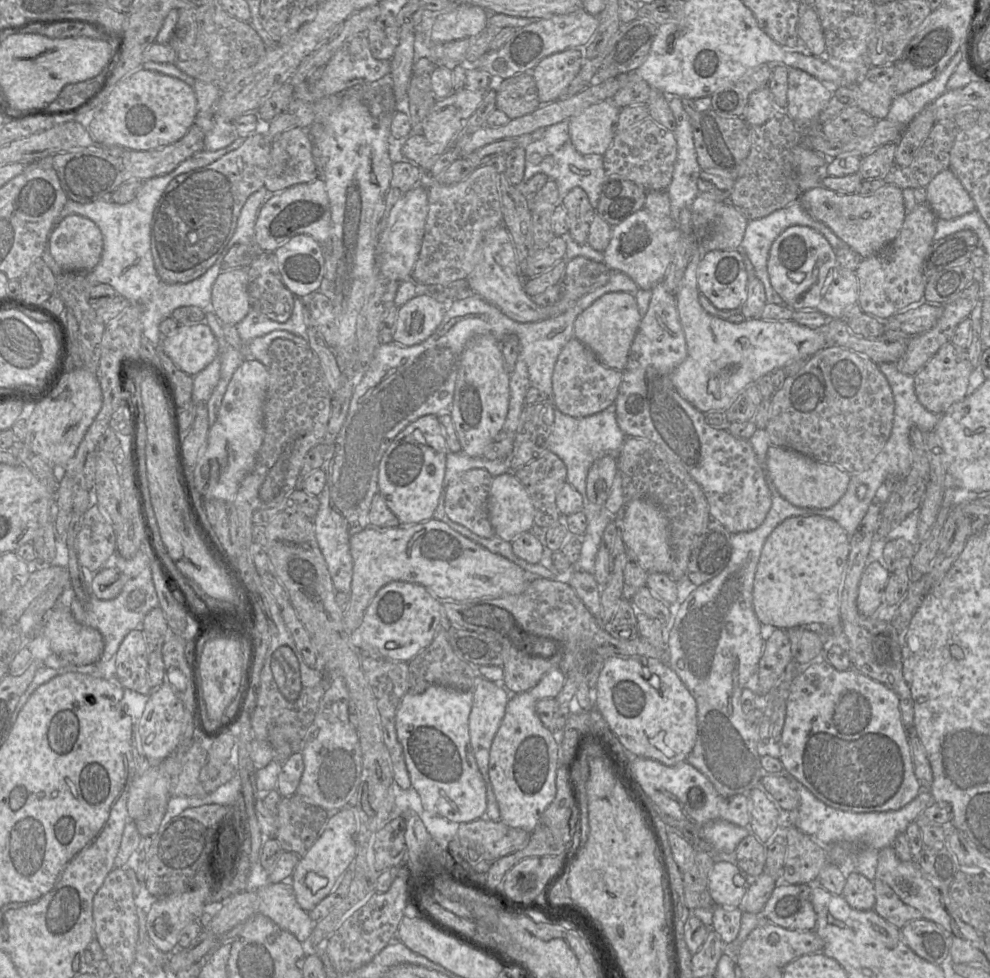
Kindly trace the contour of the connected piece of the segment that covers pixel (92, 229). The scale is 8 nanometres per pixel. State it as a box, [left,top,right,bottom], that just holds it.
[48,215,103,272]

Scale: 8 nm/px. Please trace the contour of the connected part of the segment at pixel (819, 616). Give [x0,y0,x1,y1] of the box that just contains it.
[753,515,849,635]

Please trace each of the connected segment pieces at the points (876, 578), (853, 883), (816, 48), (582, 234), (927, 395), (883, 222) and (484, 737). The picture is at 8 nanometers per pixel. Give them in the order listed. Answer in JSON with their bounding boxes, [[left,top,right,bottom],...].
[[857,562,890,617],[841,871,874,911],[797,3,826,58],[562,187,595,244],[914,342,973,415],[798,184,905,259],[469,666,510,821]]

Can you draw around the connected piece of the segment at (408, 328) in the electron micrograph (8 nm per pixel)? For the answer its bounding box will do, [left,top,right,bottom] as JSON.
[393,294,447,346]

